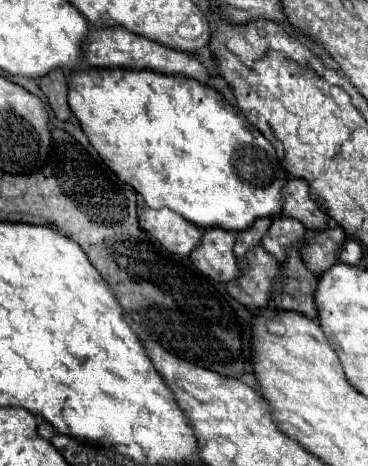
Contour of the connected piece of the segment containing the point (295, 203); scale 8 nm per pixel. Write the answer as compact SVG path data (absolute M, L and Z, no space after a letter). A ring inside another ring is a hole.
M290 178L286 192L290 192L290 200L286 200L286 208L282 208L284 216L300 220L308 230L324 230L330 226L326 212L310 198L306 180Z

